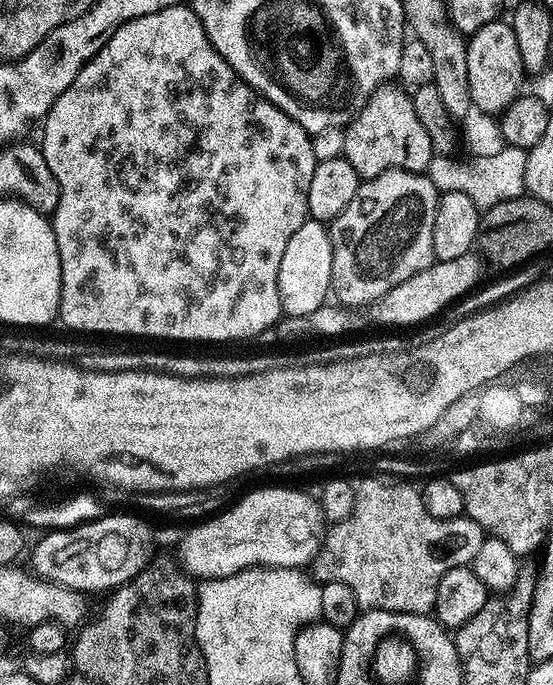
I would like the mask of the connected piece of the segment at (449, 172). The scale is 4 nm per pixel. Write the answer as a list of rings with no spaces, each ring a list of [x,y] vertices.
[[[504,147],[493,157],[478,157],[471,161],[472,169],[463,168],[456,158],[439,154],[433,155],[426,173],[432,185],[440,192],[461,192],[470,194],[482,210],[494,207],[498,202],[513,200],[525,195],[524,171],[526,170],[527,151],[523,148]]]

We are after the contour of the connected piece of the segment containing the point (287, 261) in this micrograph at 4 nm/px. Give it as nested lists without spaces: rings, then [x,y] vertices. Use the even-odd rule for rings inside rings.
[[[311,218],[298,226],[294,238],[286,242],[286,250],[282,250],[282,266],[278,266],[278,294],[281,309],[287,315],[310,314],[314,310],[325,307],[327,296],[332,292],[332,237],[329,229],[319,220]]]

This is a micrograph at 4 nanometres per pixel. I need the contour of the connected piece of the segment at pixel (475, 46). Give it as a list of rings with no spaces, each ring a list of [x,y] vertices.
[[[503,19],[491,20],[477,32],[467,37],[468,53],[466,54],[466,71],[470,73],[470,98],[474,106],[485,112],[499,114],[510,107],[516,97],[521,95],[520,83],[526,79],[522,66],[522,54],[518,54],[518,41],[514,38],[511,23]]]

